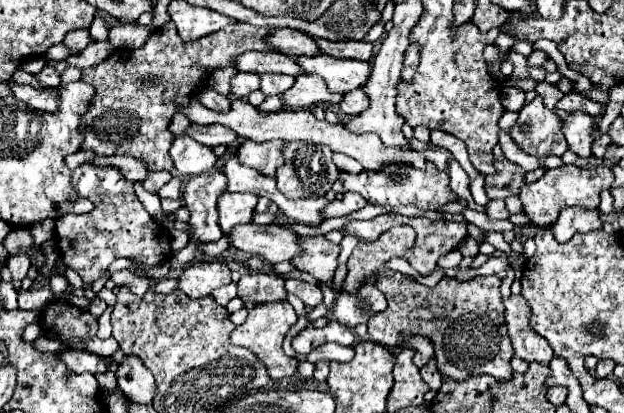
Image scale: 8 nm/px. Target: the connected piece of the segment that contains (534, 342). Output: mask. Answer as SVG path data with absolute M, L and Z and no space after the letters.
M510 295L508 299L502 299L502 305L504 305L508 335L512 339L514 355L528 363L536 361L536 363L548 365L552 361L554 353L552 353L552 347L548 345L548 341L530 327L532 311L530 311L526 299L522 299L520 295Z

